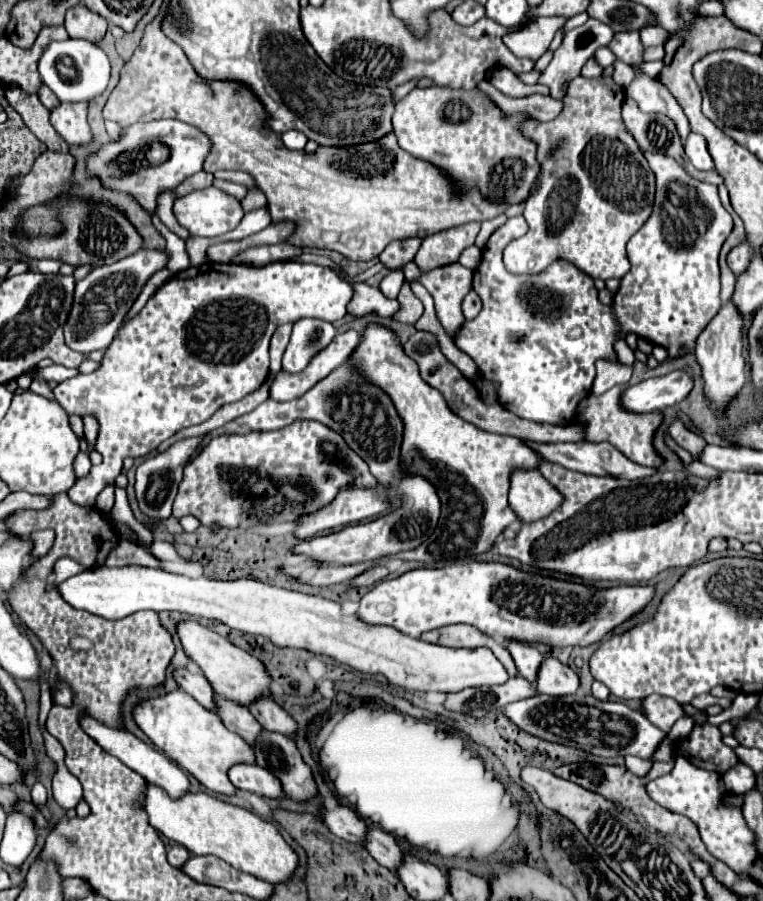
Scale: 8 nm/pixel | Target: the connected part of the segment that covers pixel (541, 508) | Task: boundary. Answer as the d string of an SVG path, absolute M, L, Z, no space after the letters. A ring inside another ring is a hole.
M517 470L511 476L509 490L511 508L517 512L517 518L523 524L547 518L555 508L561 506L563 496L555 486L551 486L539 470Z

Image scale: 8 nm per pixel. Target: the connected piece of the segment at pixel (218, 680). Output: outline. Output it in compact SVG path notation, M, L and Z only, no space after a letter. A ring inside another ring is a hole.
M183 622L177 626L177 632L187 656L199 664L205 678L211 682L219 696L227 696L227 700L235 700L237 704L247 706L251 700L259 700L259 696L265 696L265 692L271 690L273 678L267 672L265 664L249 652L233 646L227 638L215 634L213 630L197 622Z

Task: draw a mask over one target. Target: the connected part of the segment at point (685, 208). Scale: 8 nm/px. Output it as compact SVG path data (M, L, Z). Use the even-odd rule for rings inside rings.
M645 152L645 156L649 158L649 166L657 176L657 196L653 214L627 242L627 256L633 264L631 270L621 278L621 286L615 292L613 314L609 306L599 302L594 280L567 260L555 260L543 272L533 276L511 274L505 270L501 262L503 248L528 230L522 215L507 220L491 234L481 264L473 276L473 288L479 294L483 308L477 318L471 322L467 320L465 326L455 334L455 344L477 362L483 378L499 382L499 402L515 416L547 424L573 424L581 400L589 396L596 376L595 362L603 356L613 356L613 342L617 332L635 332L653 344L665 346L669 356L677 358L683 356L681 346L687 346L689 352L693 352L697 336L719 312L721 300L717 258L725 238L733 228L731 214L723 210L717 196L717 186L691 178L675 160L667 156L651 152ZM529 290L549 290L549 298L531 302L527 298Z

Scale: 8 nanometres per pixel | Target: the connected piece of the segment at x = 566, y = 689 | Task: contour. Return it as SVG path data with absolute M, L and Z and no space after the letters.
M547 658L537 674L537 690L547 696L567 696L577 694L579 676L557 658Z

